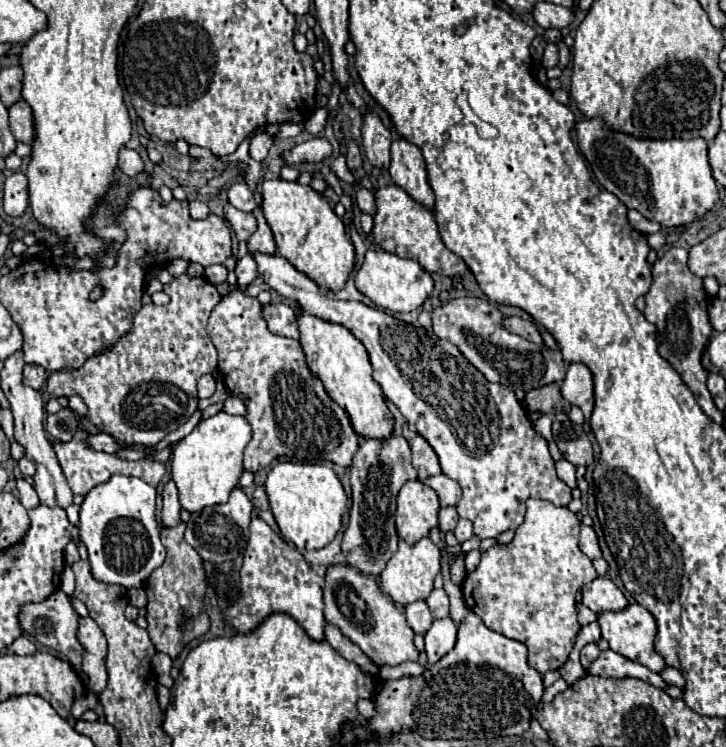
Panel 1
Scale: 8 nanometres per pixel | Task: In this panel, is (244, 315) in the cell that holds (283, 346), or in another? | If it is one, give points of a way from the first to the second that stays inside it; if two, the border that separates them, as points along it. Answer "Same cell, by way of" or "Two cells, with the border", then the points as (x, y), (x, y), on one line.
Same cell, by way of (260, 330)

